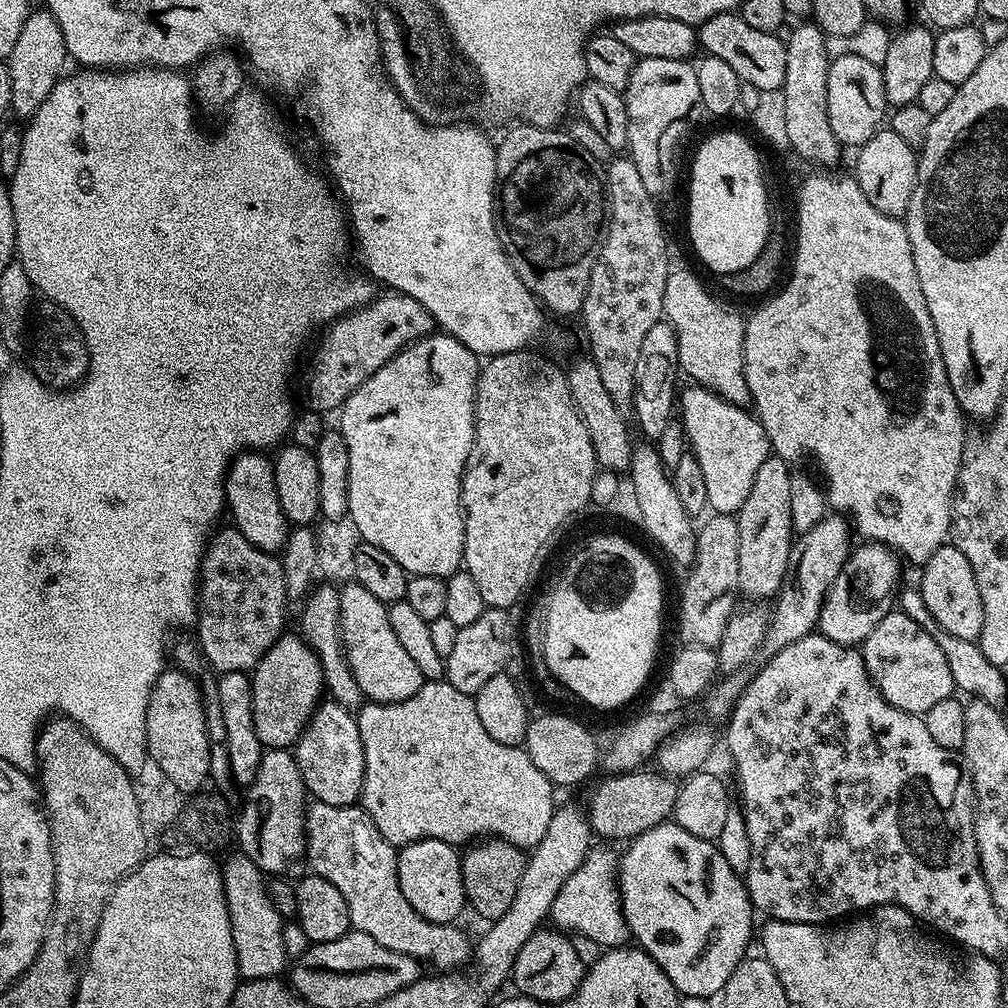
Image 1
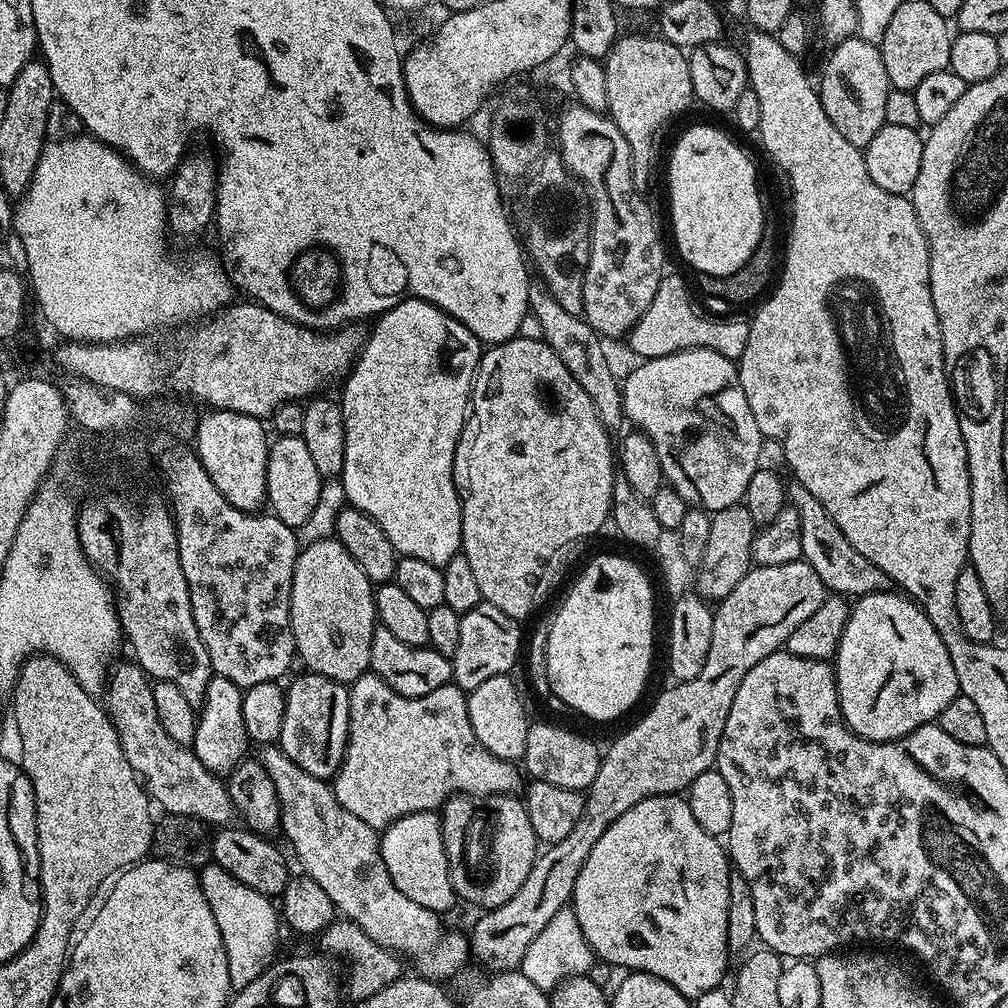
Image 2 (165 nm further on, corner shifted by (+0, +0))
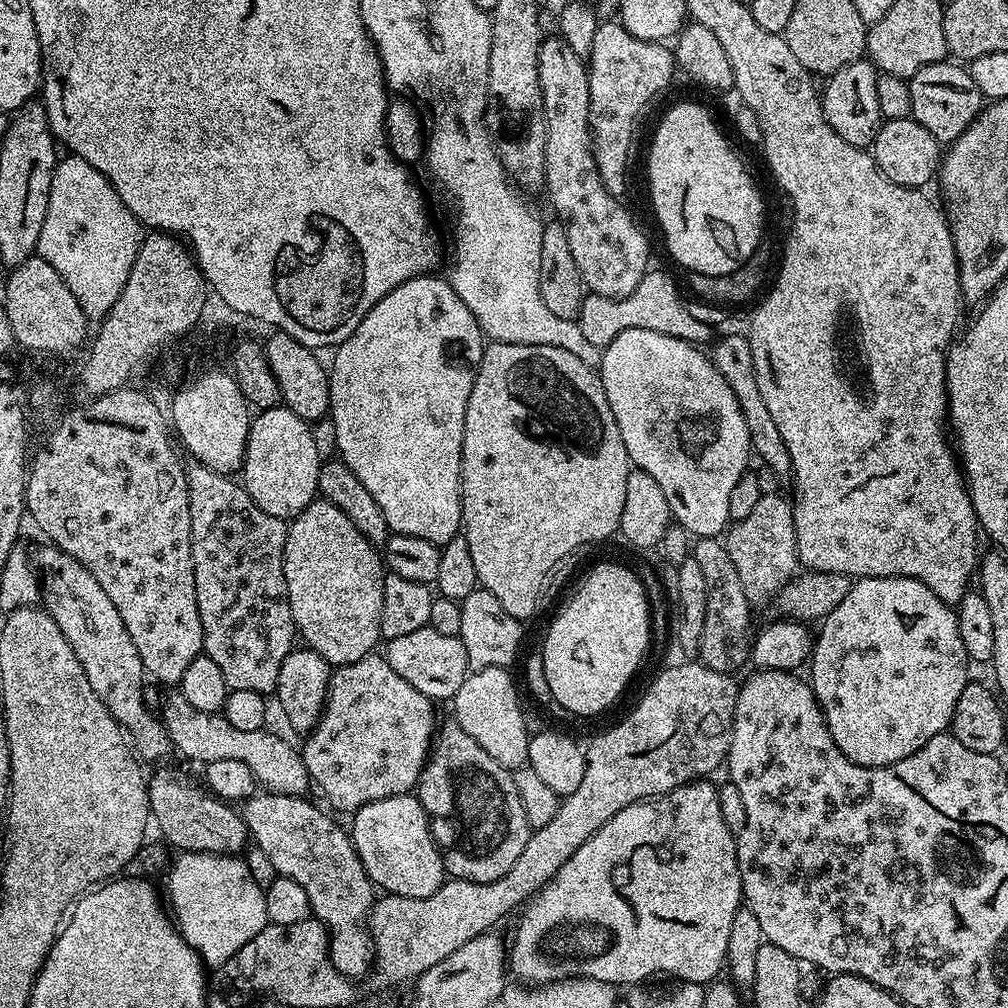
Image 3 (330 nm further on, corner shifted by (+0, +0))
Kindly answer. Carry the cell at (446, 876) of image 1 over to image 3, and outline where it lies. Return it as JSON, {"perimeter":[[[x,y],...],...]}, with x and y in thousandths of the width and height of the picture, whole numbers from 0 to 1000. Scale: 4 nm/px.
{"perimeter":[[[413,788],[388,790],[379,792],[375,796],[367,796],[356,802],[348,813],[349,837],[353,841],[353,846],[363,867],[374,882],[381,881],[377,883],[390,889],[423,891],[427,887],[431,887],[431,883],[435,883],[435,879],[440,876],[442,872],[440,849],[433,842],[433,833],[429,830],[428,823],[425,822],[425,806],[417,799]]]}

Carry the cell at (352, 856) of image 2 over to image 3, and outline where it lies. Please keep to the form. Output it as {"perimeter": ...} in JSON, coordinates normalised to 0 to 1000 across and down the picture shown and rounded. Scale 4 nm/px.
{"perimeter":[[[178,685],[162,691],[161,717],[171,733],[171,741],[177,747],[188,750],[190,754],[198,754],[199,759],[216,756],[216,752],[232,752],[235,756],[244,756],[254,770],[255,779],[261,780],[267,786],[275,786],[281,790],[303,789],[308,782],[308,771],[299,743],[294,742],[286,734],[273,730],[267,724],[236,724],[224,716],[220,708],[197,706],[185,696]]]}

